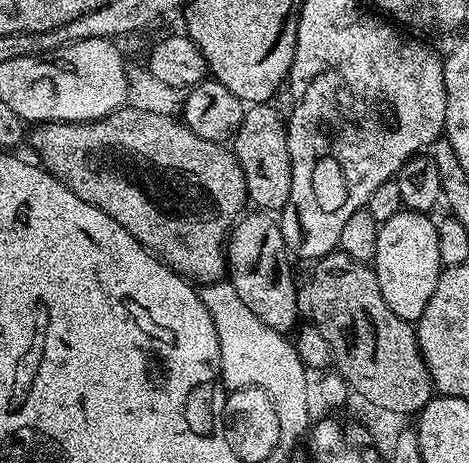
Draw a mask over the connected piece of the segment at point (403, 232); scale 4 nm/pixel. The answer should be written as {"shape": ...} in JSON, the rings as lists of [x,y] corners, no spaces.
{"shape":[[[402,209],[380,224],[378,249],[374,270],[378,286],[386,305],[398,317],[415,321],[426,313],[426,304],[434,297],[434,285],[438,285],[442,264],[438,257],[438,233],[436,223],[427,214]]]}

